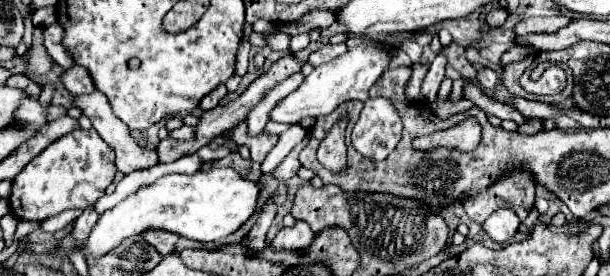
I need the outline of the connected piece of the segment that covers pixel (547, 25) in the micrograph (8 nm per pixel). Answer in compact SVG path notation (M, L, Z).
M553 16L553 18L525 18L517 22L511 30L515 34L551 34L559 28L567 26L571 20L567 16Z

